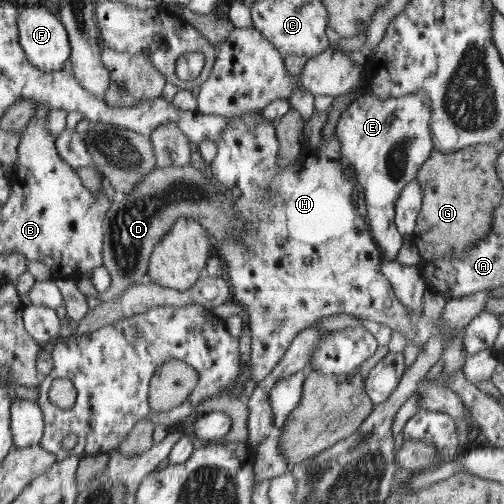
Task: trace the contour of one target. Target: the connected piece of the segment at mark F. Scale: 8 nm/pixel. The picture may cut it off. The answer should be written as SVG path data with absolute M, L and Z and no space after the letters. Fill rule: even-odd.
M25 3L16 22L19 24L19 42L21 48L24 48L27 60L44 72L62 70L68 58L71 58L71 42L68 42L68 34L62 26L63 21L58 20L49 10L44 10L44 7Z

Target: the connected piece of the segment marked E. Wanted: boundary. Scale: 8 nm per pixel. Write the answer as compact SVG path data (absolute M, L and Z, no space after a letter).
M426 89L388 99L364 95L348 105L335 127L344 158L352 164L356 182L364 189L372 239L380 248L384 262L397 260L404 242L403 233L395 223L395 203L435 149L431 138L431 111L432 100Z

